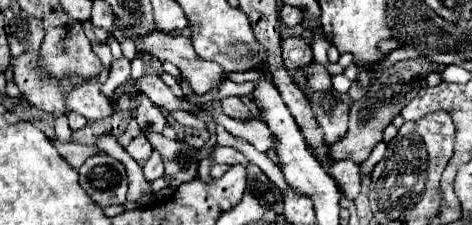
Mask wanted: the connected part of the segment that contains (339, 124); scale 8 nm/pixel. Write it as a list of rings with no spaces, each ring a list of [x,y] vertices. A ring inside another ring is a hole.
[[[301,72],[295,74],[295,80],[297,80],[297,86],[309,96],[309,102],[313,106],[313,112],[317,116],[317,122],[319,122],[319,126],[325,132],[325,142],[331,146],[337,140],[341,140],[341,136],[345,136],[345,132],[347,132],[349,106],[343,104],[343,102],[337,102],[331,112],[325,112],[325,110],[319,108],[319,102],[325,98],[325,94],[323,92],[311,92],[309,86],[307,86],[307,78],[301,76]]]

